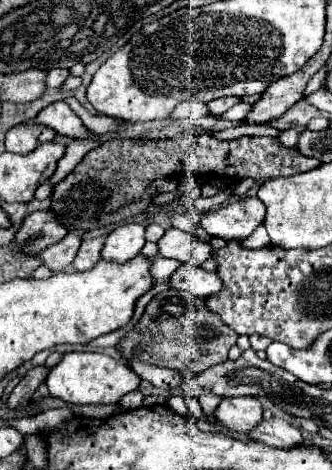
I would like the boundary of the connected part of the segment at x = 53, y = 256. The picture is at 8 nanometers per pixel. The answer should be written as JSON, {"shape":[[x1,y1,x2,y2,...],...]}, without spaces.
{"shape":[[75,229,75,231,69,231,67,237,63,237,59,243,43,249,41,253,37,253,35,257,41,261,41,265,47,265,53,273,59,273,63,271,67,265,73,263,77,251,79,251,79,245,81,245,81,231,83,229]]}

